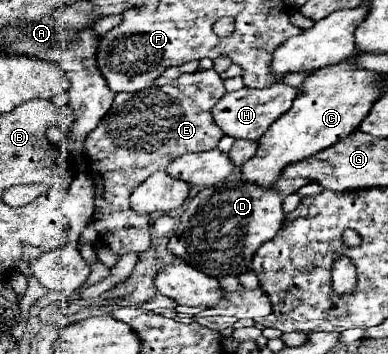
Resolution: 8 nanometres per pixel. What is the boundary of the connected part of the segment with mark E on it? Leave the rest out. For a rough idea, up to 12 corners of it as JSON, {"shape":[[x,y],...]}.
{"shape":[[211,71],[117,93],[89,133],[99,241],[151,243],[129,195],[223,137]]}

